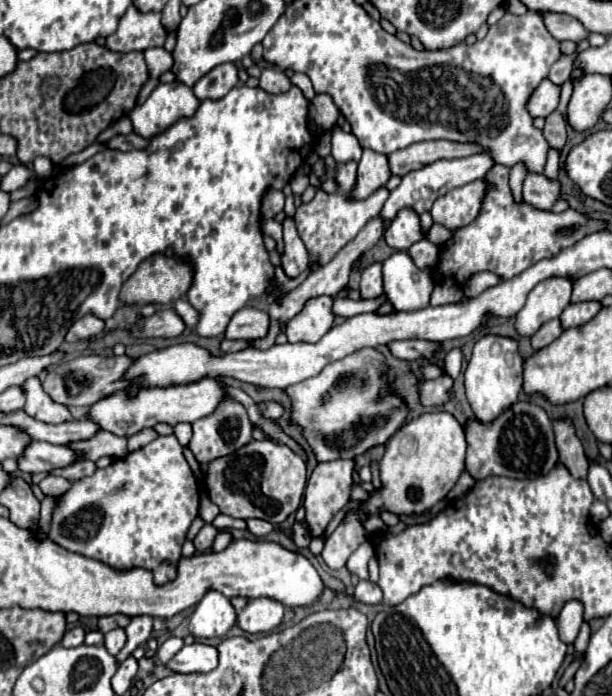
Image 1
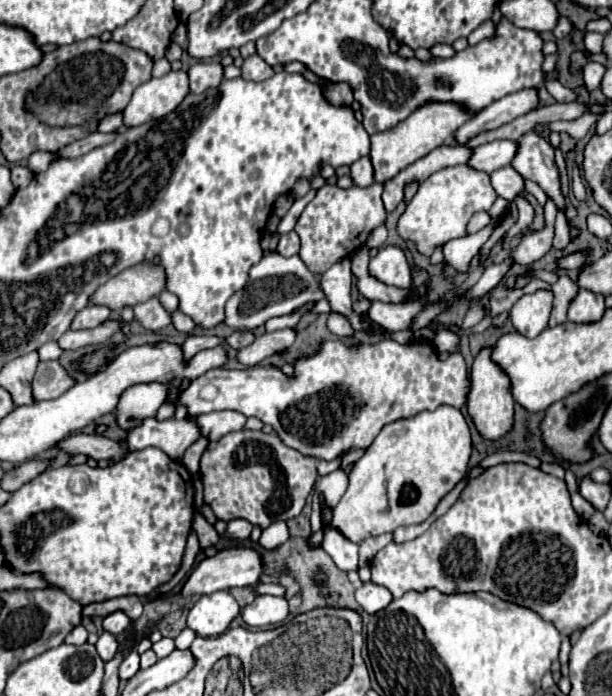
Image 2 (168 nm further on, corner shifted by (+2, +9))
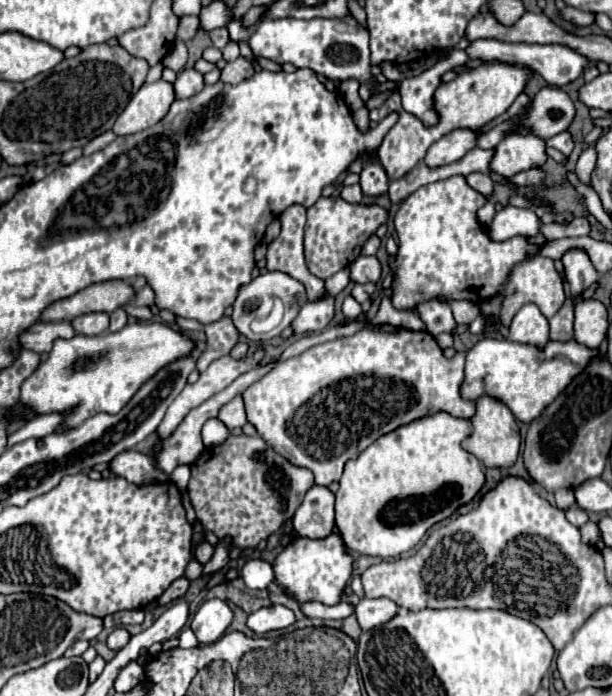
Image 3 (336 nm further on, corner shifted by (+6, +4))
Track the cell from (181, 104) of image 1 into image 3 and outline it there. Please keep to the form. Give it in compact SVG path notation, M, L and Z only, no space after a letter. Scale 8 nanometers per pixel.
M159 79L155 83L145 83L129 101L125 111L117 117L113 125L115 135L133 135L141 129L159 123L175 101L173 85Z

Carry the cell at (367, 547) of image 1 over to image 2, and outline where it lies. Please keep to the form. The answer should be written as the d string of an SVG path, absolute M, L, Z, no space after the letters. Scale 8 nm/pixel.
M327 528L325 530L325 538L323 538L323 550L333 558L333 562L337 564L339 570L349 572L349 570L357 570L357 562L359 562L359 546L345 540L337 530Z

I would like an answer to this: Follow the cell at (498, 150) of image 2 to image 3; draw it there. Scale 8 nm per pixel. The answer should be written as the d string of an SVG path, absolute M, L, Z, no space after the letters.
M535 135L505 137L491 159L491 169L503 177L513 177L521 171L543 167L547 161L545 141Z

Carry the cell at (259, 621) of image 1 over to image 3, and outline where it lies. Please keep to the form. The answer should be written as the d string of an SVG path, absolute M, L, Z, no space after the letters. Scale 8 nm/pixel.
M271 605L271 607L263 607L255 613L249 615L249 629L255 631L257 635L263 635L267 631L275 631L275 629L285 629L289 625L293 625L297 619L293 615L291 609L283 607L283 605Z

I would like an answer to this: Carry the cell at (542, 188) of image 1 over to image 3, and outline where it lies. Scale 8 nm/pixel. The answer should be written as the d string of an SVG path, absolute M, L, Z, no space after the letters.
M471 173L471 175L465 177L465 181L467 181L469 187L473 187L475 191L479 191L481 195L491 197L491 193L493 193L493 181L491 181L489 175L485 175L485 173Z

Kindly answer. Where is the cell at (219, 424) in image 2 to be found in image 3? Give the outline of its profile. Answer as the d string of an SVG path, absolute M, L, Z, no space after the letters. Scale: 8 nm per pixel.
M237 395L233 401L229 401L227 405L223 405L217 417L227 425L227 429L243 427L243 425L247 423L247 413L245 413L243 397L241 397L241 395Z

